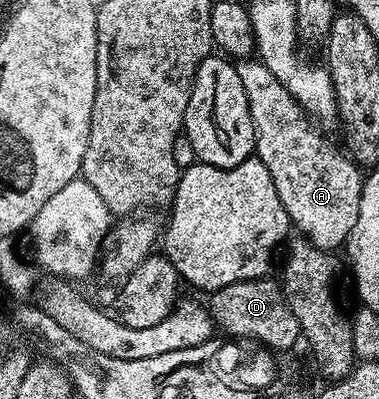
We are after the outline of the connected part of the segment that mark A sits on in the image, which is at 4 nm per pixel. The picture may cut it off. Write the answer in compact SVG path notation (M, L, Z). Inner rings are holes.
M253 56L242 57L236 63L236 67L239 80L243 80L243 92L247 92L251 120L255 124L255 140L257 141L255 157L263 164L267 164L267 172L271 172L271 180L275 180L275 192L279 192L279 200L283 200L283 208L287 212L292 229L298 230L301 233L298 235L315 248L330 252L340 251L340 246L342 249L348 243L351 228L355 228L355 220L359 220L363 174L358 163L344 153L341 155L320 134L322 131L298 104L295 96L291 96L291 92L287 92L287 88L279 84L271 68L267 68Z

